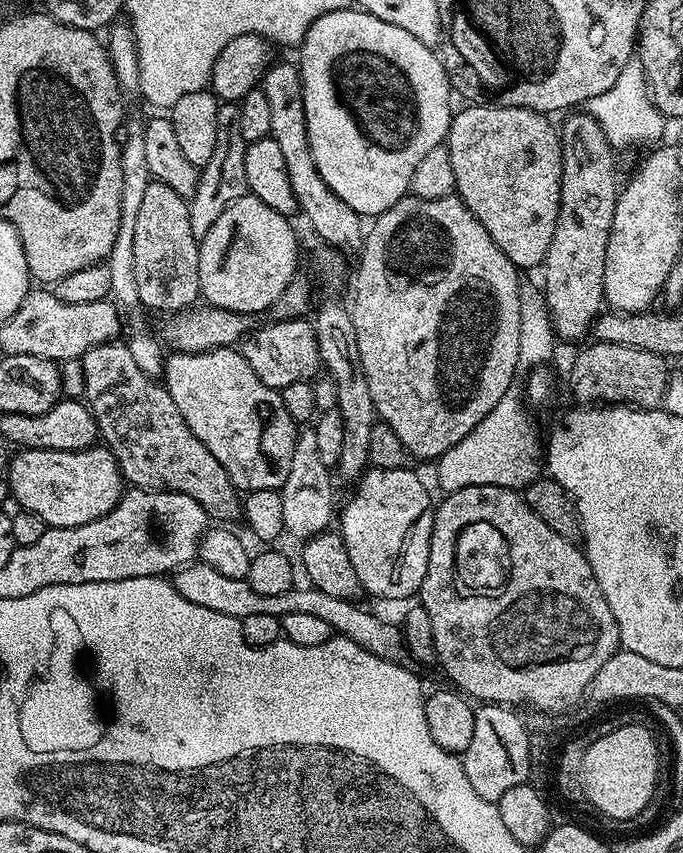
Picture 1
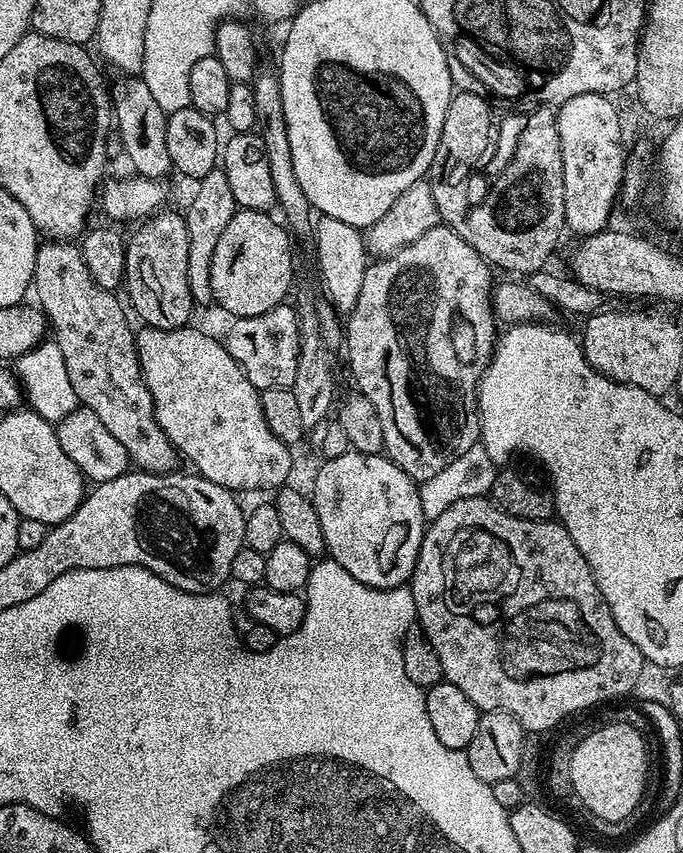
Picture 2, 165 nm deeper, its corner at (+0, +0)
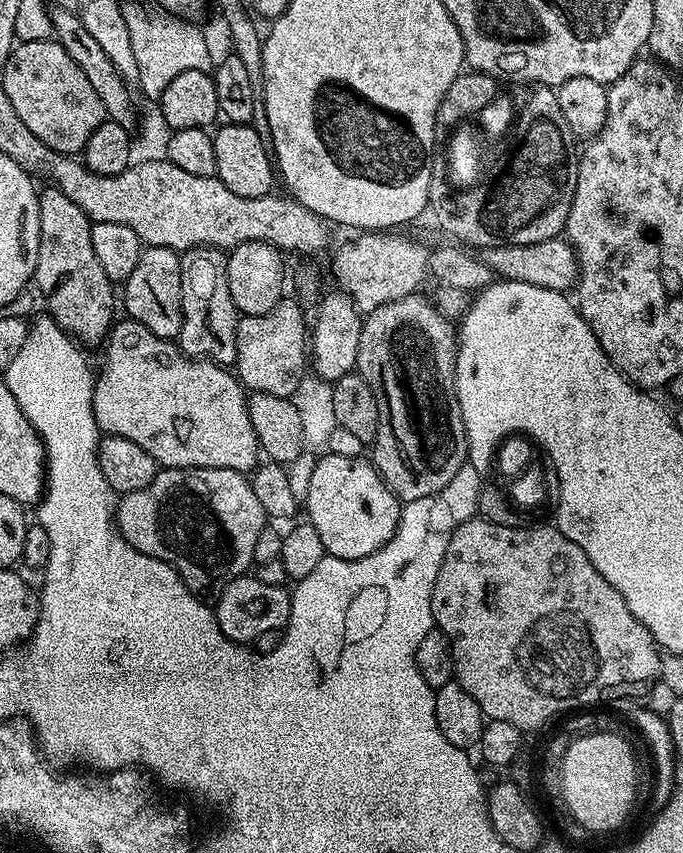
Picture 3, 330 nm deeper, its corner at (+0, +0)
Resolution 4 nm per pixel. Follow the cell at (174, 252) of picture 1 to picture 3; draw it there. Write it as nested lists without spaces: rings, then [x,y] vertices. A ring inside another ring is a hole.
[[[145,247],[138,258],[138,266],[134,266],[134,274],[122,284],[122,308],[128,311],[125,313],[163,340],[175,341],[182,326],[180,257],[181,253],[172,248]]]

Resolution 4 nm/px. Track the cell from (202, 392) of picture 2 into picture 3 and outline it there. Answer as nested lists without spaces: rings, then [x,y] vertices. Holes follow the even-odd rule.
[[[124,318],[121,324],[120,321],[113,323],[106,339],[103,341],[103,348],[104,357],[100,360],[100,372],[98,368],[92,386],[92,409],[94,410],[94,418],[101,433],[110,436],[121,436],[130,442],[134,442],[134,446],[142,446],[142,450],[146,450],[146,454],[150,454],[150,458],[154,458],[157,465],[164,468],[225,468],[226,470],[248,474],[257,467],[262,453],[260,444],[256,441],[254,426],[250,422],[246,392],[239,379],[227,367],[213,364],[210,360],[184,355],[180,350],[179,343],[158,338],[158,334],[146,330],[146,326],[142,326],[137,320],[131,318]]]

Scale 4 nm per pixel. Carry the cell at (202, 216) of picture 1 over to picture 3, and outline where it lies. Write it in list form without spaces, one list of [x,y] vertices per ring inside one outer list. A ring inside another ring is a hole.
[[[187,248],[180,257],[182,326],[178,343],[186,356],[232,366],[236,362],[236,327],[241,313],[230,298],[228,258],[219,248]]]

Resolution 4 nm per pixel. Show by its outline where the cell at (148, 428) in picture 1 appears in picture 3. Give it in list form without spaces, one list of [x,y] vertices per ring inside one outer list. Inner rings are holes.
[[[54,186],[41,187],[38,195],[40,241],[34,284],[44,291],[48,299],[47,315],[63,332],[81,345],[99,345],[113,326],[112,311],[118,308],[118,300],[112,297],[113,281],[106,278],[106,270],[102,270],[94,255],[94,242],[90,242],[93,221],[80,209],[78,202],[70,202],[70,198]]]

